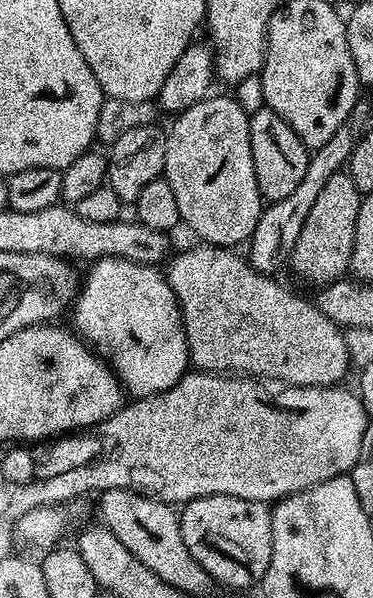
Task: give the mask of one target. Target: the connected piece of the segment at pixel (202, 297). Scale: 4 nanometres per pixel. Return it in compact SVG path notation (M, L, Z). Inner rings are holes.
M196 243L193 249L173 256L167 262L166 276L180 305L184 330L188 340L188 356L197 370L217 374L251 375L256 379L273 377L285 386L306 387L339 386L352 365L352 356L346 347L345 330L322 315L311 300L291 293L279 285L275 276L260 272L228 247Z

